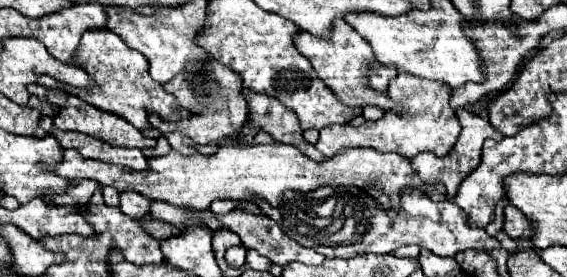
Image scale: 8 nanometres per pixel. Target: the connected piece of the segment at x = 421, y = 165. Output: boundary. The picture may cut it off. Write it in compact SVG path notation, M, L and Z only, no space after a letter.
M457 109L457 119L461 123L461 135L457 139L457 145L453 147L453 151L445 157L437 157L437 155L429 155L427 153L421 153L421 155L415 155L411 161L411 167L417 171L417 175L423 179L423 183L427 185L443 185L447 189L445 197L447 199L455 199L457 195L457 189L461 185L461 181L479 165L481 161L481 147L483 147L483 141L485 139L497 139L501 141L505 135L501 135L501 131L497 131L487 119L479 117L477 113L473 111L467 111L467 109Z

